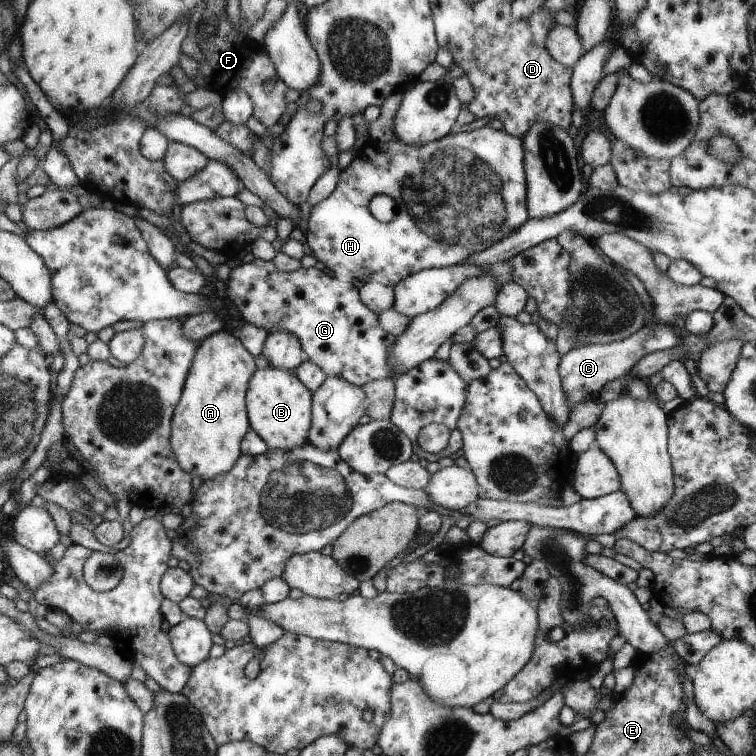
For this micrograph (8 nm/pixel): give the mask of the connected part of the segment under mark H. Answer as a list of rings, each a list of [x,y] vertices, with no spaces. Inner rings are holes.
[[[490,125],[466,131],[460,130],[457,134],[447,134],[446,138],[438,139],[438,142],[429,142],[420,148],[413,148],[402,141],[396,142],[374,142],[366,141],[361,144],[360,151],[354,156],[349,166],[341,170],[336,188],[318,204],[311,208],[306,222],[306,232],[304,232],[304,242],[308,248],[308,253],[312,254],[318,261],[324,262],[332,272],[333,276],[341,279],[342,282],[360,280],[378,281],[380,284],[393,287],[411,274],[424,269],[434,267],[447,267],[460,261],[465,261],[471,254],[483,251],[488,246],[492,246],[509,236],[510,233],[520,229],[529,220],[528,209],[528,179],[525,173],[525,148],[522,139],[508,134],[504,129],[496,130]],[[385,194],[391,196],[398,206],[395,217],[389,223],[381,223],[372,216],[369,209],[371,198],[374,195]]]

